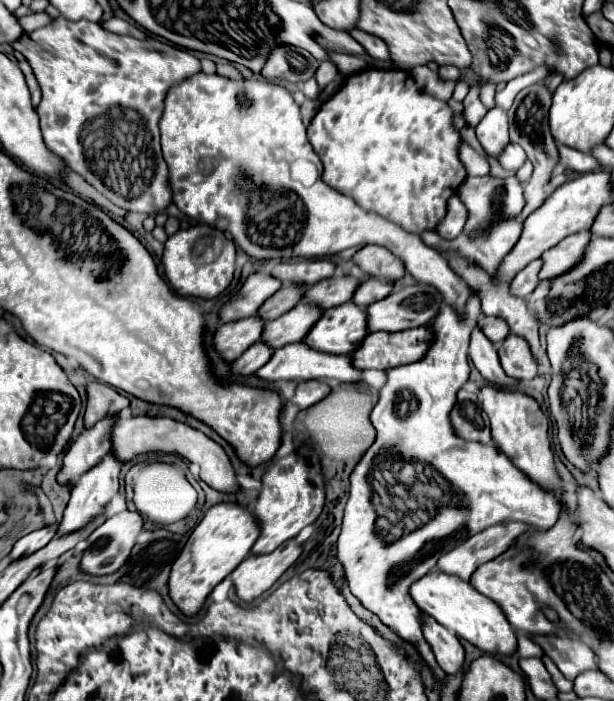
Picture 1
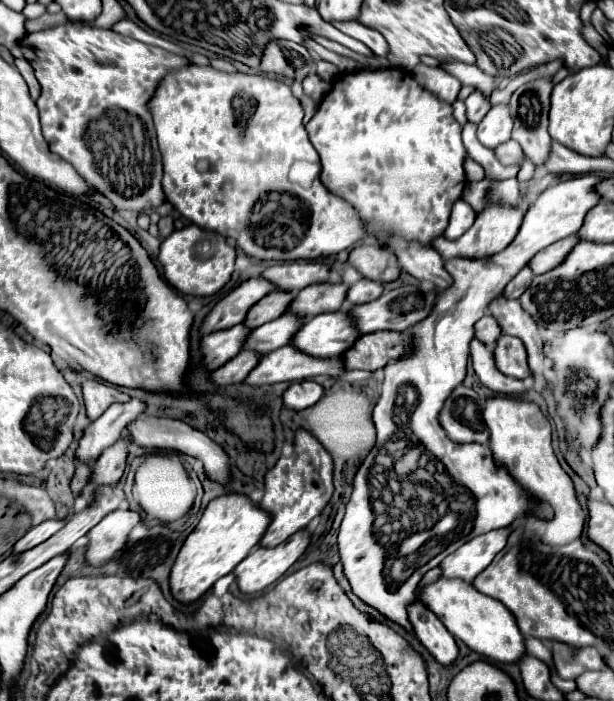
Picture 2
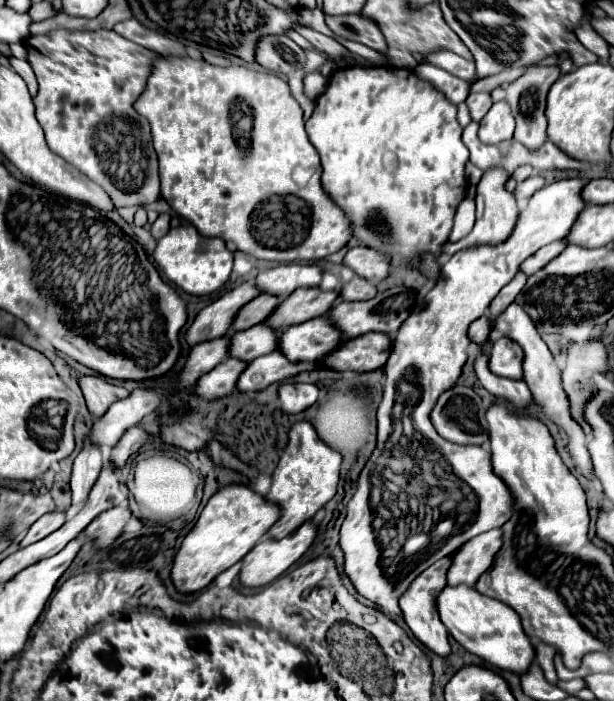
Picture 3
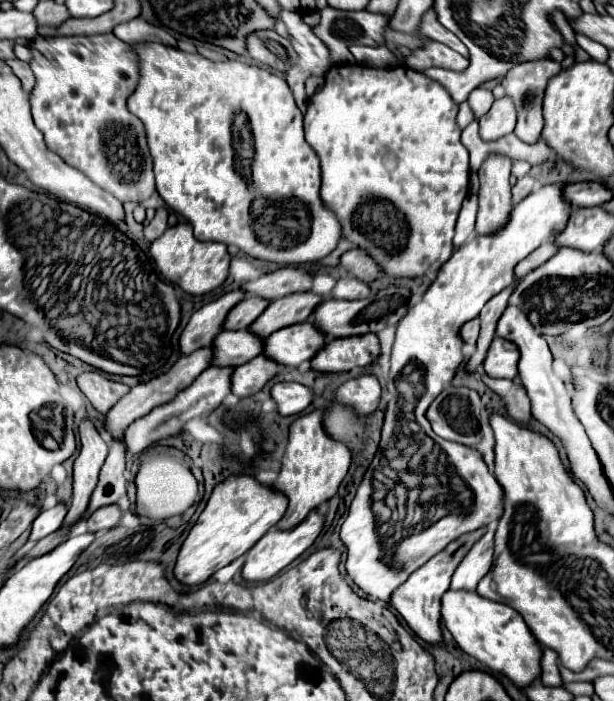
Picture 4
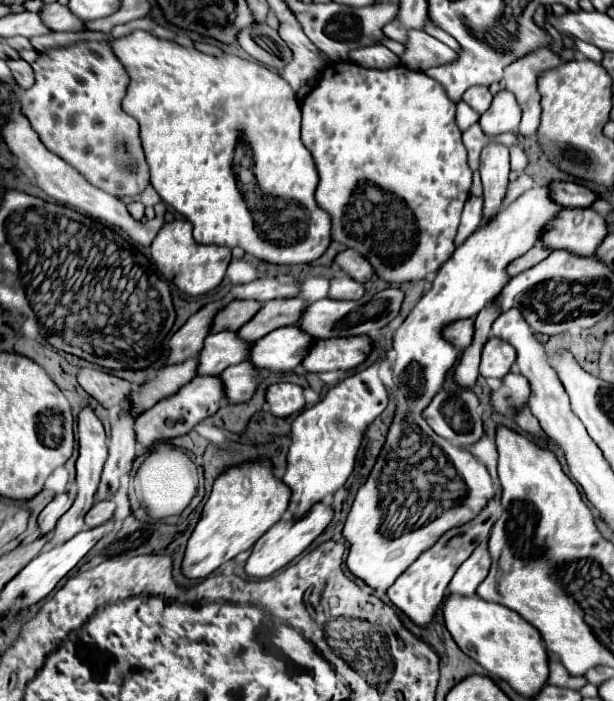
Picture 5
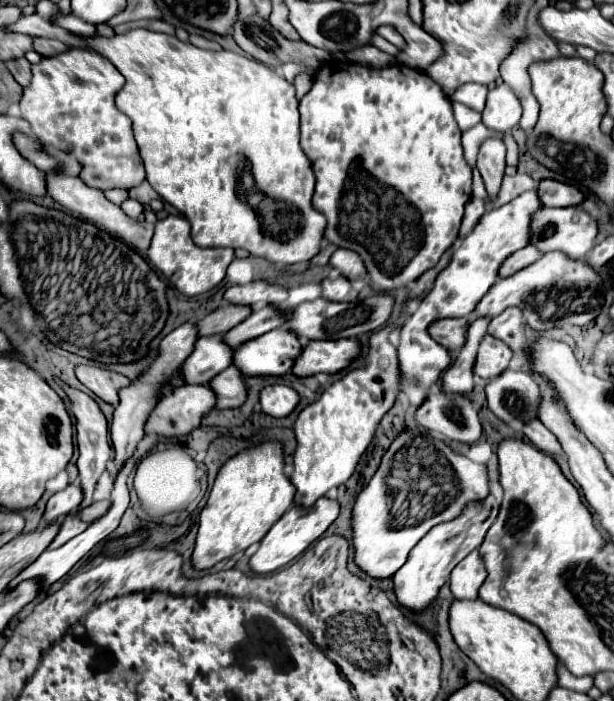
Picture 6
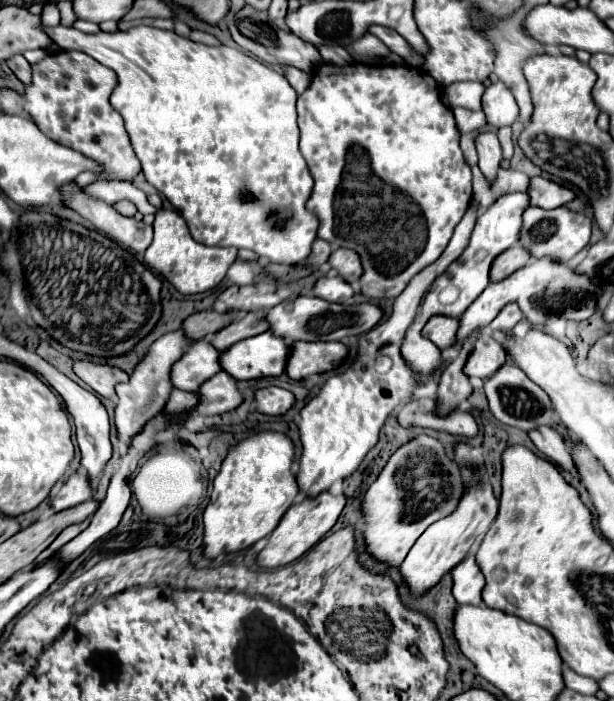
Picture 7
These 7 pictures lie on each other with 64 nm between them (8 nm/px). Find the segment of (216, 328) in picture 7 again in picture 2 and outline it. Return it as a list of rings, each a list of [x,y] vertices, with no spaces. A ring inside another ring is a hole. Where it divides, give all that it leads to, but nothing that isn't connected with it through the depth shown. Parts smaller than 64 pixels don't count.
[[[270,292],[258,304],[252,306],[244,324],[248,324],[250,328],[256,328],[260,324],[276,320],[278,316],[282,316],[288,310],[288,304],[292,302],[292,296],[294,296],[292,292]]]

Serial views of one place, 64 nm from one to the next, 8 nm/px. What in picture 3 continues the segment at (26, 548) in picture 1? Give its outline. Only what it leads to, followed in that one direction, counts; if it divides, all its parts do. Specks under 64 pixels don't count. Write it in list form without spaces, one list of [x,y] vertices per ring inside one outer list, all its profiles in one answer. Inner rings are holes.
[[[56,510],[56,512],[50,512],[50,514],[44,514],[40,520],[36,520],[36,522],[30,526],[28,534],[26,534],[26,536],[22,538],[22,542],[20,542],[20,548],[30,546],[30,544],[46,538],[48,534],[52,534],[54,530],[58,530],[64,522],[66,522],[66,514],[62,514],[62,512],[58,512],[58,510]]]

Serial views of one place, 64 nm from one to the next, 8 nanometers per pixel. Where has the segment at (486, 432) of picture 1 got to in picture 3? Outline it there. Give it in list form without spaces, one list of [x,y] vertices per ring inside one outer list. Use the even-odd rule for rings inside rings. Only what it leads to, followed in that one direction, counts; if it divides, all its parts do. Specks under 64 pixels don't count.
[[[454,386],[444,392],[432,410],[432,424],[442,438],[454,444],[484,444],[488,434],[480,426],[480,396],[466,386]]]

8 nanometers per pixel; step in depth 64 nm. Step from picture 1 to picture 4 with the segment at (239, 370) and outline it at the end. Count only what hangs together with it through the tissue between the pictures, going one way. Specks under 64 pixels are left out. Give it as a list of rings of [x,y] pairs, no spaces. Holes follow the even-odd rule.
[[[210,366],[184,392],[180,392],[170,404],[164,404],[164,406],[152,410],[148,416],[144,416],[144,418],[136,420],[132,426],[128,426],[126,432],[124,432],[126,452],[128,454],[138,454],[138,452],[142,452],[144,448],[148,448],[156,440],[162,440],[162,438],[180,434],[182,432],[182,426],[188,420],[192,420],[196,416],[204,416],[204,414],[214,412],[222,404],[222,400],[230,394],[230,378],[232,378],[232,372],[234,372],[232,366],[230,368],[220,368],[220,366],[214,368],[214,366]]]

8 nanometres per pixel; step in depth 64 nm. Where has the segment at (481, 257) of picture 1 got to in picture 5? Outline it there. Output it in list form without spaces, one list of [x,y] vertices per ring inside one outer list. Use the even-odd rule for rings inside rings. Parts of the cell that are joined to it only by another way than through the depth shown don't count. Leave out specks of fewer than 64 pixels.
[[[488,144],[480,156],[480,176],[484,188],[482,222],[488,222],[502,208],[502,200],[508,188],[510,154],[502,144]]]

